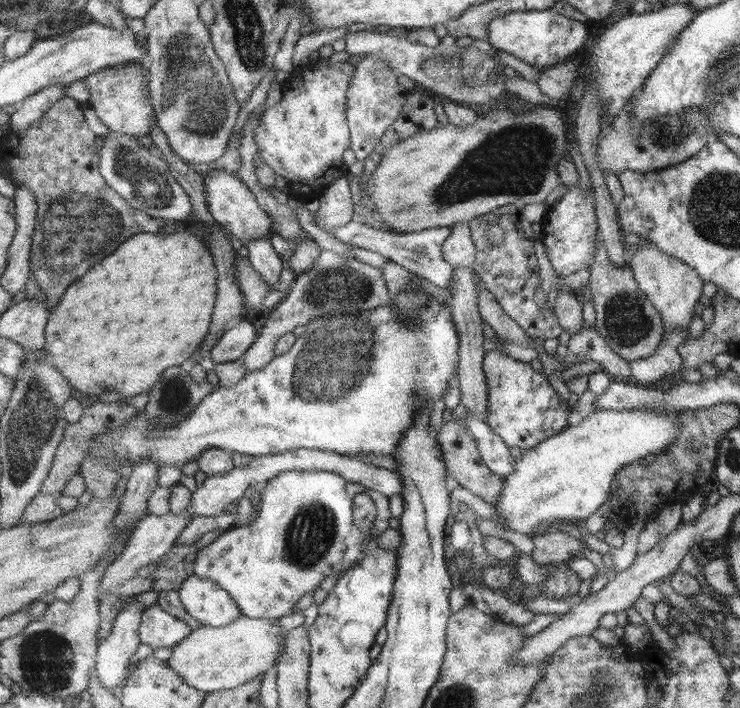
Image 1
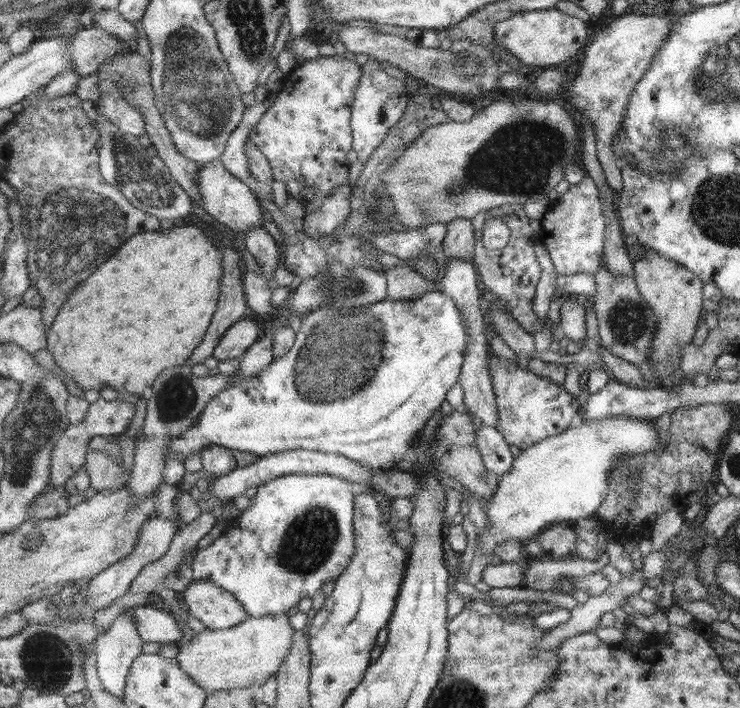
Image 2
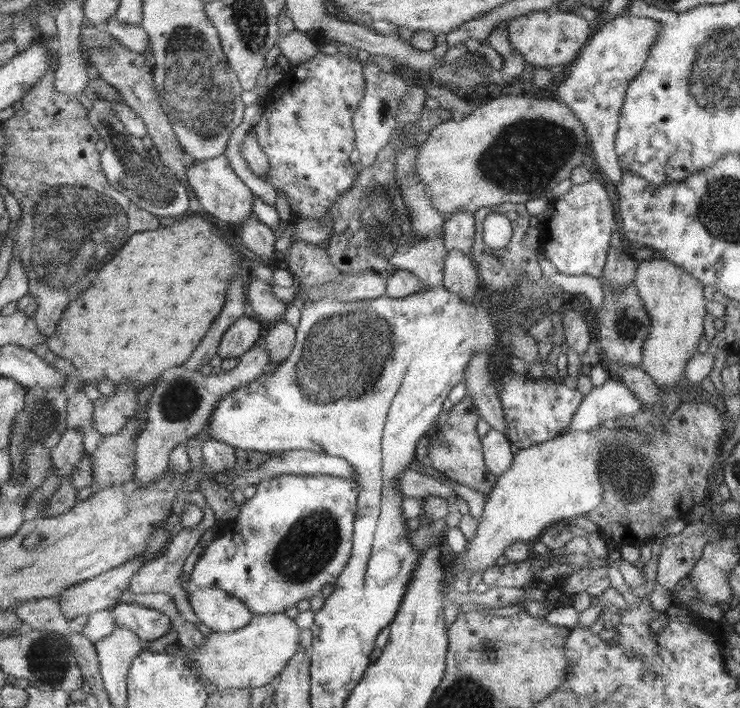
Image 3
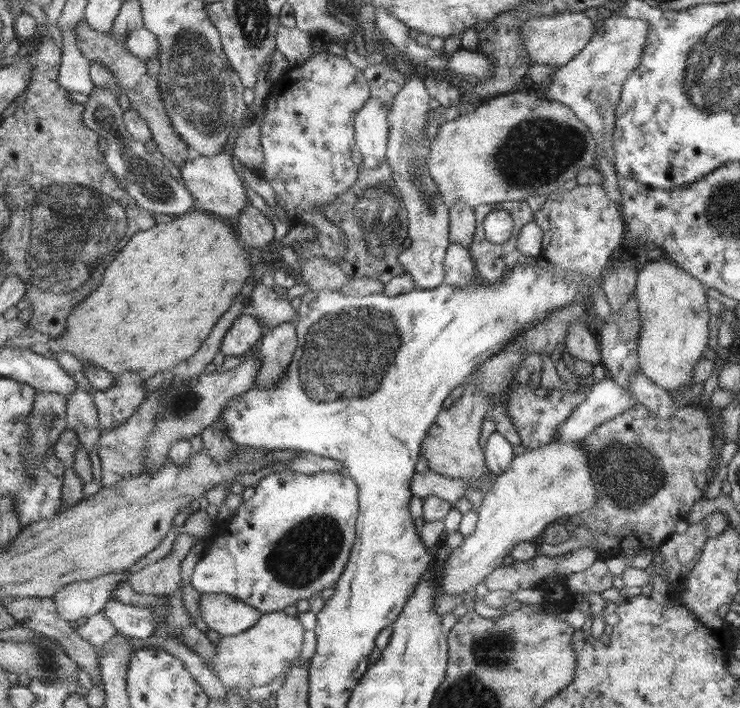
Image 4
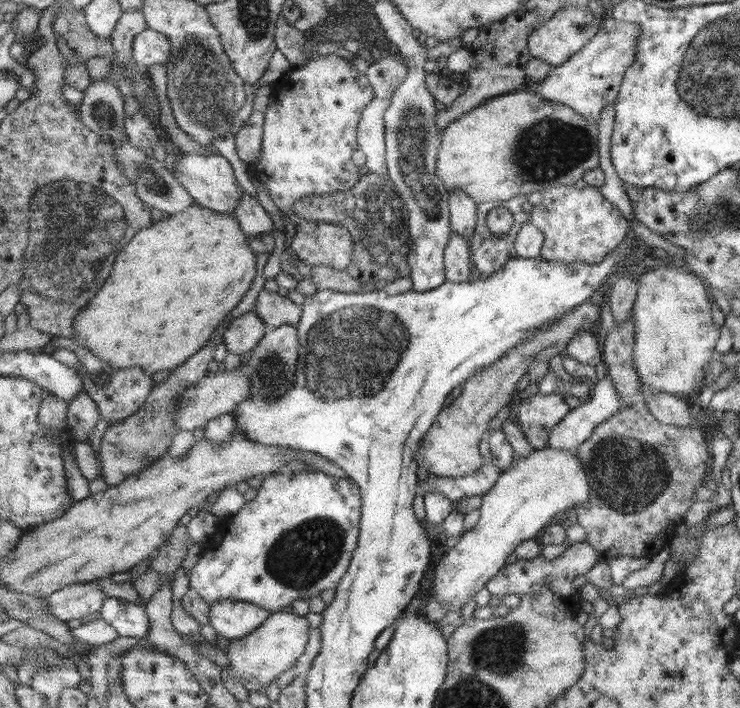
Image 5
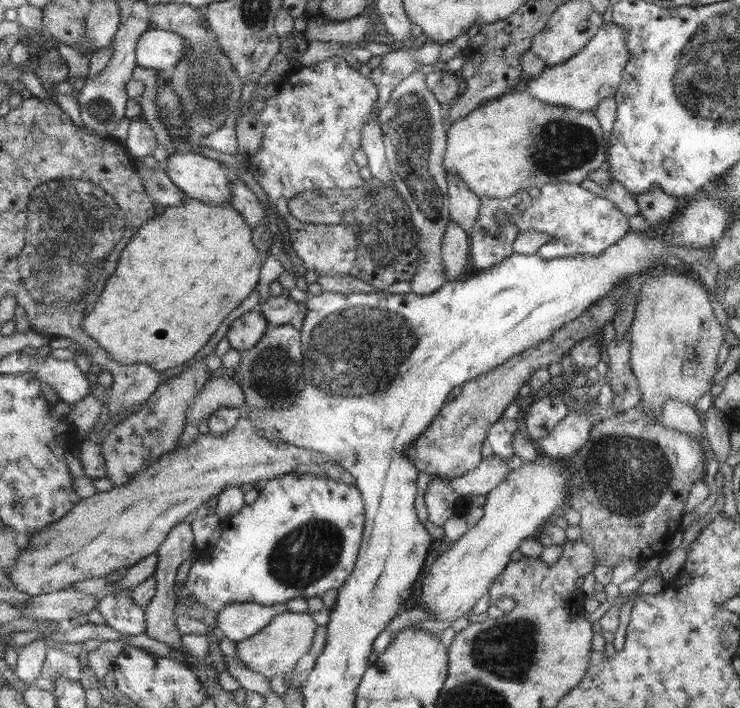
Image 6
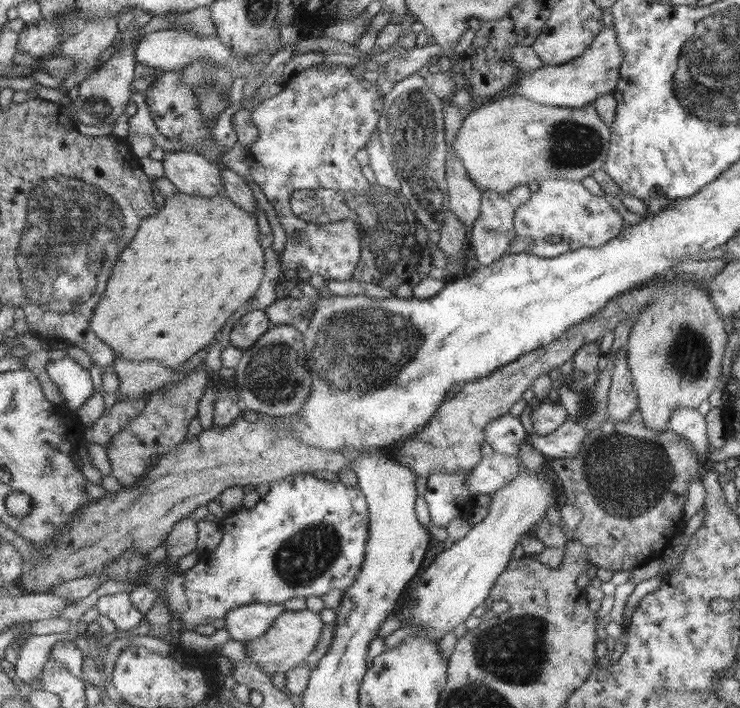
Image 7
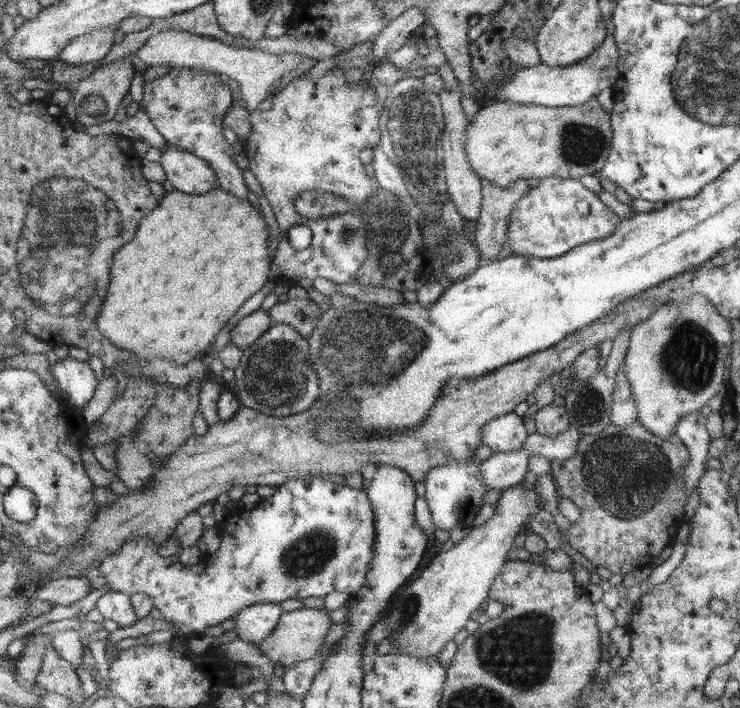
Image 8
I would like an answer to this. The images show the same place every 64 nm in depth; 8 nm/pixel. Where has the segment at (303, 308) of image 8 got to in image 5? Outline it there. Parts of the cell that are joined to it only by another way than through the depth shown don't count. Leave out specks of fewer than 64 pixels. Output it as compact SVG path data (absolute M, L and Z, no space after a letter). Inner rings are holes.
M263 289L258 295L255 312L263 318L269 328L279 327L285 324L298 327L303 316L301 304L295 304L289 300L283 291L269 292Z

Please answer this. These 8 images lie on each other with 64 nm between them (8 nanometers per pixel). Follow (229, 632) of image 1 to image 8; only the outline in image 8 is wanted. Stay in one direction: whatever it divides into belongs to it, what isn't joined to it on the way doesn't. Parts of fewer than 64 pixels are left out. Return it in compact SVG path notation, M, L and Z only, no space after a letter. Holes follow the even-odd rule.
M303 607L293 612L284 612L273 632L259 645L260 649L268 656L275 666L279 664L286 670L297 662L309 660L317 654L327 638L327 630L333 626L327 608L315 609Z

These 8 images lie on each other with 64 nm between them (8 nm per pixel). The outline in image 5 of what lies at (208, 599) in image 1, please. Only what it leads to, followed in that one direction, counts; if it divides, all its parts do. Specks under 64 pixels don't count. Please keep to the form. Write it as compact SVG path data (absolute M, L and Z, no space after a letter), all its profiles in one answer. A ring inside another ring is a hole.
M221 599L209 604L208 618L214 630L228 639L239 640L257 630L273 613L245 601Z

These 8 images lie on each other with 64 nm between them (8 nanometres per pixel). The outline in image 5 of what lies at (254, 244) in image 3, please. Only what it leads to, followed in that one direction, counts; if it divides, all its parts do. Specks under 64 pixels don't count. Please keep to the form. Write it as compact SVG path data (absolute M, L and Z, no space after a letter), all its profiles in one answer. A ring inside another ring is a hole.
M242 189L242 202L234 212L249 239L261 235L261 238L270 242L270 236L276 232L275 226L257 197Z

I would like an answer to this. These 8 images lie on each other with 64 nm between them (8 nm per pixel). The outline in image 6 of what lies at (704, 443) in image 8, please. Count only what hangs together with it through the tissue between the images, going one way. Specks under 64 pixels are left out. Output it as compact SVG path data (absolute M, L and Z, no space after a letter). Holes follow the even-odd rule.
M667 400L661 406L658 422L664 427L686 432L689 436L694 436L698 441L703 440L703 435L701 435L701 432L703 432L701 414L694 407L687 404Z

